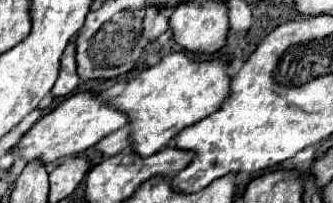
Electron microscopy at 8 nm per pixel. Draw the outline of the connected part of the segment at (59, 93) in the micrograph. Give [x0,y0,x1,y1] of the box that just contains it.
[51,41,79,99]

